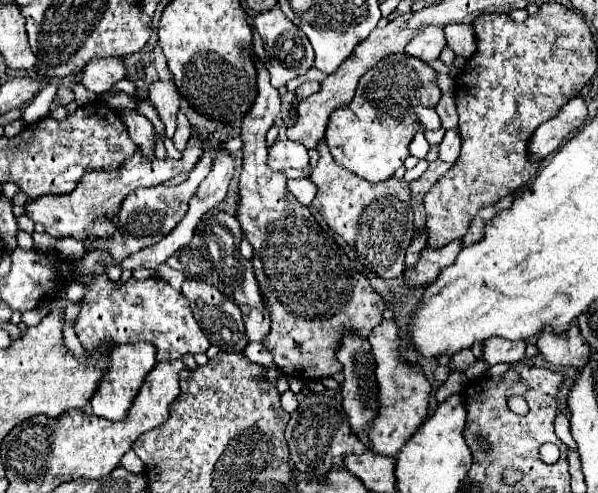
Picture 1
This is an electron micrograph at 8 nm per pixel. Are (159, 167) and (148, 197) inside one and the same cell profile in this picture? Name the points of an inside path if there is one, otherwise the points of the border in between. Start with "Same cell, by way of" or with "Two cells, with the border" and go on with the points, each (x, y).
Two cells, with the border (110, 236), (113, 236), (117, 230), (115, 217), (123, 208), (124, 200), (128, 197), (128, 194), (139, 189), (139, 187), (152, 187), (164, 184)

